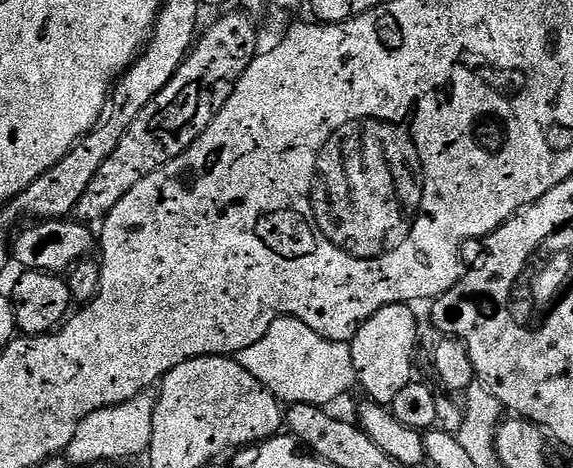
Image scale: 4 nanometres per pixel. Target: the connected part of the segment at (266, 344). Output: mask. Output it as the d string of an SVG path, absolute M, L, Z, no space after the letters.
M281 316L272 322L272 326L268 326L268 334L264 334L260 342L248 346L248 350L240 350L236 359L240 366L244 366L244 370L248 370L248 374L252 374L252 378L256 378L256 382L263 384L286 406L330 406L350 387L353 389L358 378L349 343L341 344L324 338L291 316Z

